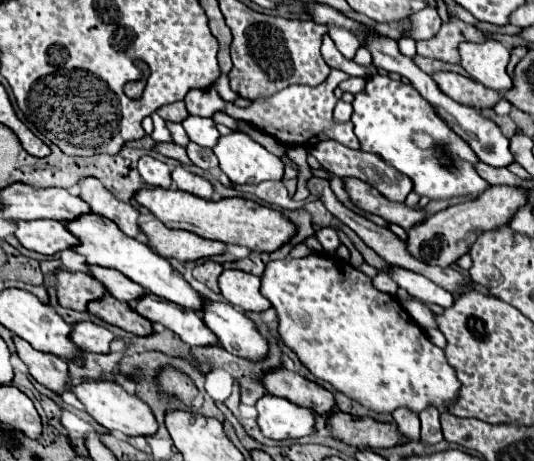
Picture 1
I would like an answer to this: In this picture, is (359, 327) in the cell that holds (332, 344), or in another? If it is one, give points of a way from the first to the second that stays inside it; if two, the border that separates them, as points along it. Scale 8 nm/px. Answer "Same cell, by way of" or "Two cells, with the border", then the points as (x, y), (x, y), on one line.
Same cell, by way of (344, 333)

